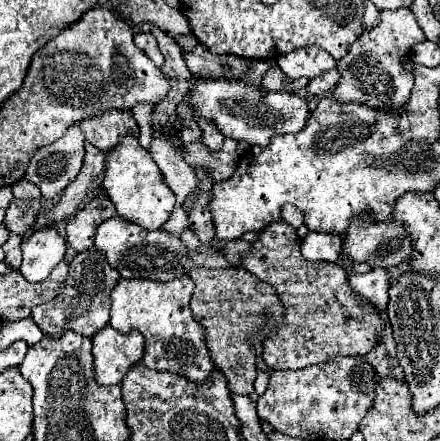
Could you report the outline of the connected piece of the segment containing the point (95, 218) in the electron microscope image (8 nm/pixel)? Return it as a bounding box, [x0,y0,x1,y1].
[66,198,115,252]

